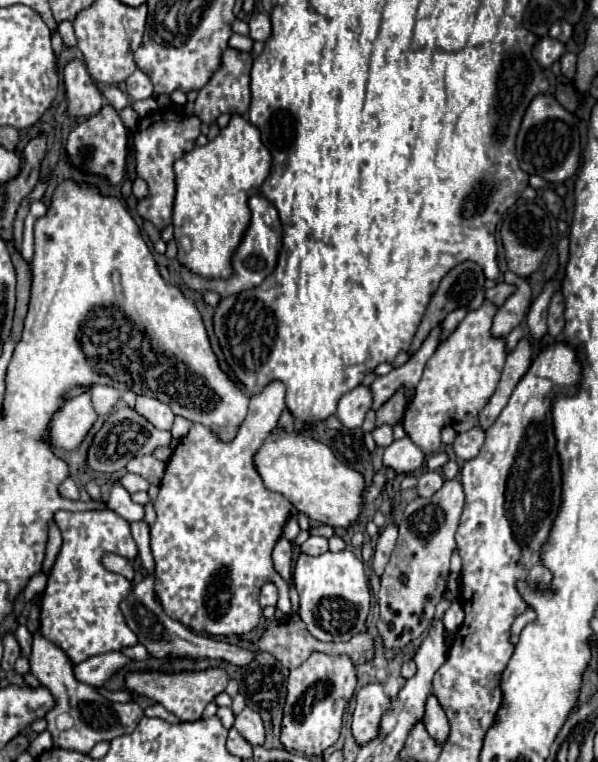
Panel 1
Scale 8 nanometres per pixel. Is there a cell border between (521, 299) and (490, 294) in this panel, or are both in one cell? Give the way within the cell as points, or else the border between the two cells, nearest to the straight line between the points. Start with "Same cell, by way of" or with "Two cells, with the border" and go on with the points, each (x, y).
Two cells, with the border (498, 308), (515, 292), (514, 285), (509, 285), (502, 280)

